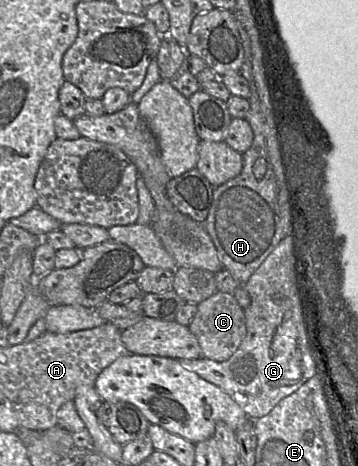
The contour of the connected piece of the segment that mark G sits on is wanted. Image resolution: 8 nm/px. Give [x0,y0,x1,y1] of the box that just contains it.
[178,235,316,421]

